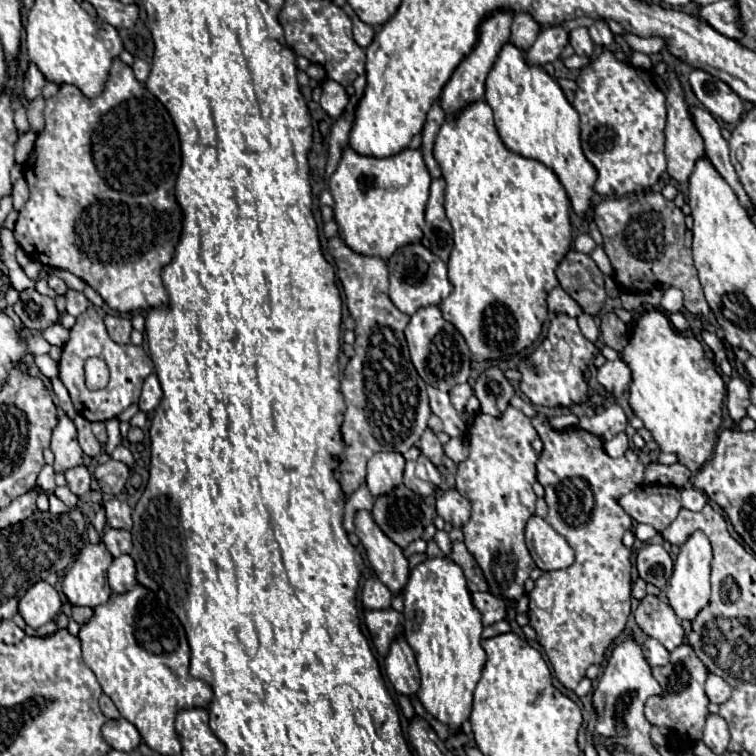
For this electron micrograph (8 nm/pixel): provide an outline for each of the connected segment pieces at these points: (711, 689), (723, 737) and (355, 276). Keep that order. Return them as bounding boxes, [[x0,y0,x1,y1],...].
[[705,675,731,705],[701,715,729,755],[327,237,431,499]]

